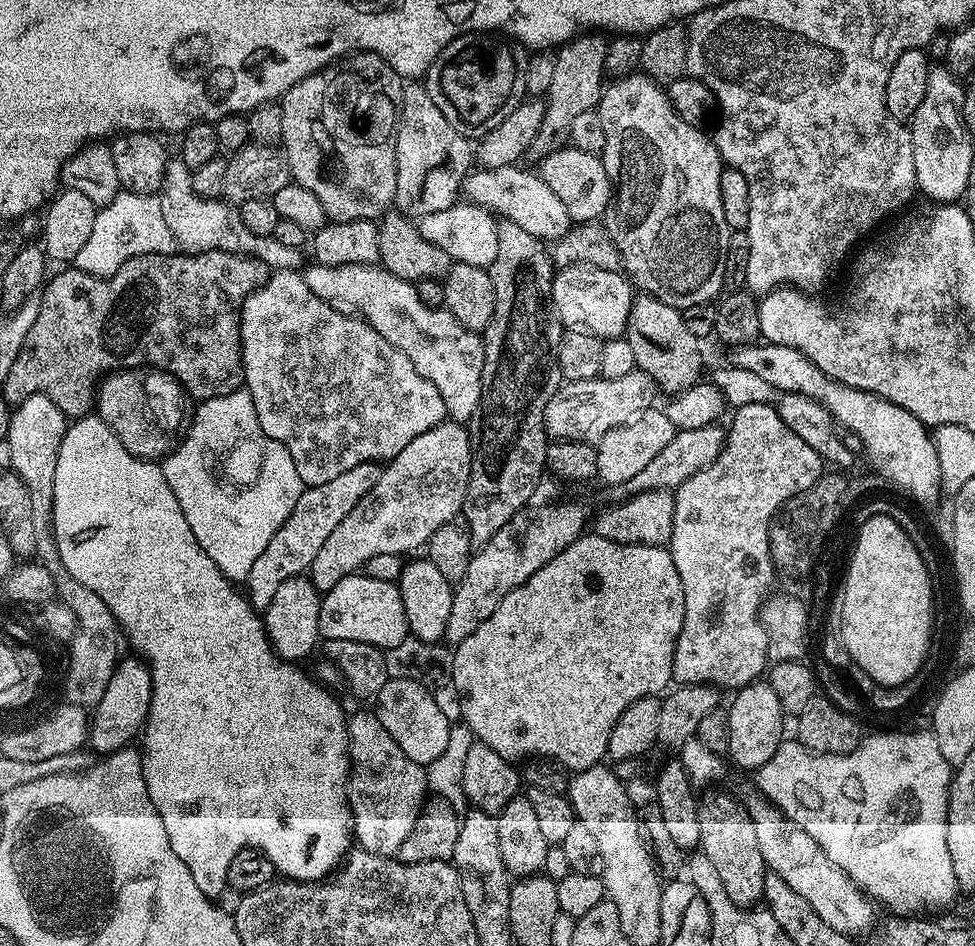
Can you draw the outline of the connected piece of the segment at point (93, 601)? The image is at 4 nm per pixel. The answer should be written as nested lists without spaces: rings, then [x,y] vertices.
[[[34,394],[12,408],[6,447],[8,447],[8,460],[12,463],[9,464],[11,471],[16,472],[18,478],[22,478],[22,482],[26,482],[26,491],[30,493],[30,511],[32,511],[34,534],[36,535],[35,555],[38,557],[39,563],[50,570],[50,574],[56,583],[59,599],[68,604],[70,610],[74,610],[74,619],[76,619],[76,624],[80,628],[72,652],[72,669],[71,675],[68,677],[68,695],[72,697],[72,700],[80,701],[81,704],[90,704],[93,701],[102,702],[102,694],[106,694],[106,686],[110,684],[110,678],[118,671],[118,655],[116,656],[118,625],[114,614],[106,606],[106,602],[102,602],[102,598],[98,598],[98,594],[94,594],[94,590],[90,590],[82,582],[75,580],[64,568],[64,563],[60,561],[60,555],[52,537],[54,469],[58,466],[58,450],[62,446],[64,431],[67,430],[68,426],[69,421],[66,419],[64,412],[58,410],[58,406],[54,406],[54,402],[50,398],[46,398],[42,394]]]

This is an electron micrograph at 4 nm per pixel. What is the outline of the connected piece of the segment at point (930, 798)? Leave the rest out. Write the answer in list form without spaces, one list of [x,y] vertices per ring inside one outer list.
[[[928,730],[865,735],[853,752],[841,756],[809,752],[799,739],[786,738],[774,750],[770,762],[754,772],[759,795],[806,830],[820,844],[826,858],[842,869],[865,896],[877,905],[897,908],[900,914],[916,914],[919,908],[940,908],[958,896],[950,849],[946,846],[948,788],[953,775],[953,767],[942,758],[942,750],[938,750],[938,742]]]

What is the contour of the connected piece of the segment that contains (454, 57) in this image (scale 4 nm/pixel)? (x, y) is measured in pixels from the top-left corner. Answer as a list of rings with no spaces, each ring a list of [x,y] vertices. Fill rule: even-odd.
[[[469,32],[454,38],[440,51],[436,61],[427,70],[426,87],[430,98],[434,98],[434,106],[438,106],[442,114],[446,114],[446,122],[450,122],[454,130],[469,138],[482,137],[490,130],[494,130],[494,126],[501,124],[528,96],[526,70],[529,55],[529,49],[519,40],[501,38],[496,34]]]

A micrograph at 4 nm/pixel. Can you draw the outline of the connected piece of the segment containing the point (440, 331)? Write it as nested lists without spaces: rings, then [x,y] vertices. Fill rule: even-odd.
[[[309,263],[309,268],[303,269],[302,275],[306,286],[322,298],[330,306],[347,316],[355,316],[366,321],[390,346],[402,350],[410,362],[414,362],[414,370],[426,378],[426,382],[434,382],[438,394],[442,394],[442,402],[448,411],[449,421],[467,425],[472,416],[478,410],[478,402],[482,398],[482,366],[484,365],[484,341],[479,335],[466,326],[462,326],[449,314],[448,309],[431,308],[418,298],[418,290],[411,280],[403,280],[394,274],[390,274],[382,266],[375,264],[351,264],[350,266],[326,266],[325,264]]]

